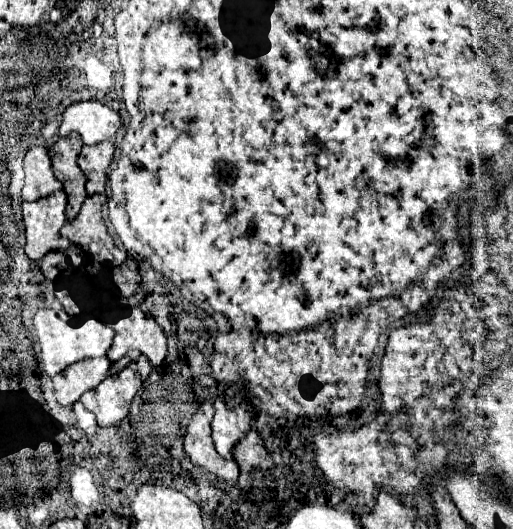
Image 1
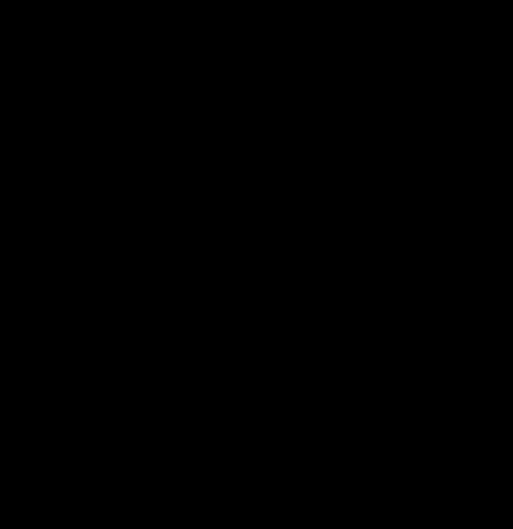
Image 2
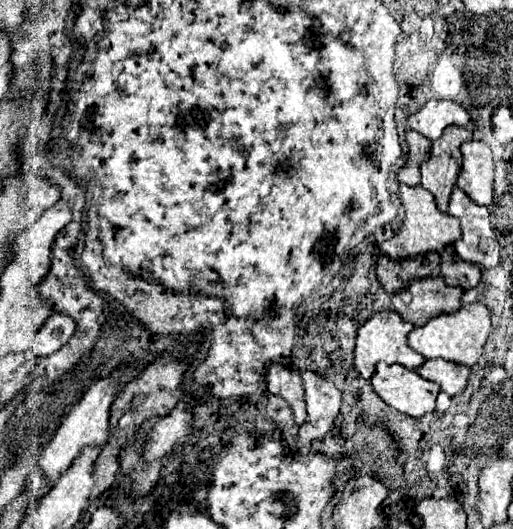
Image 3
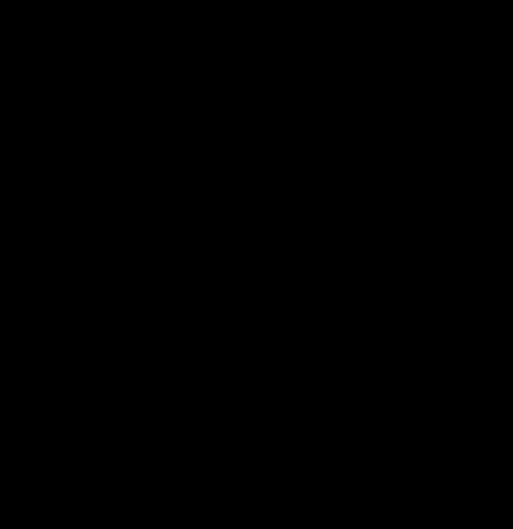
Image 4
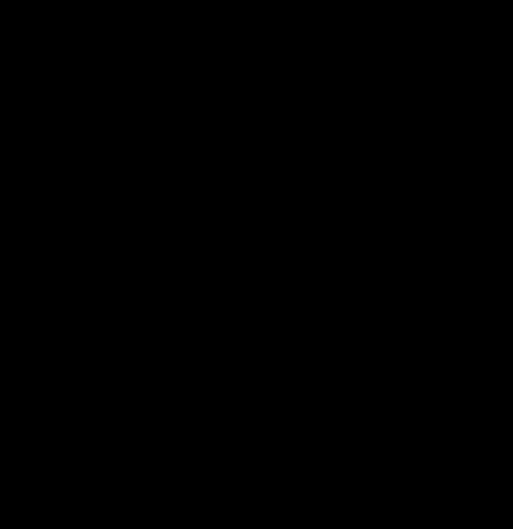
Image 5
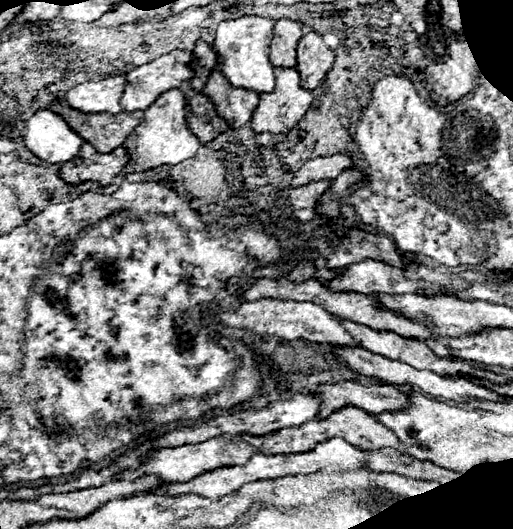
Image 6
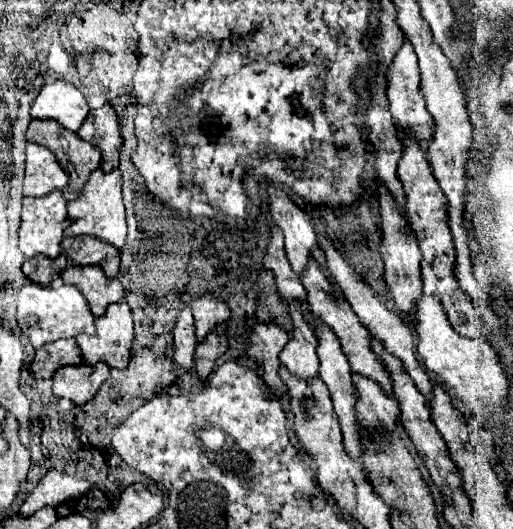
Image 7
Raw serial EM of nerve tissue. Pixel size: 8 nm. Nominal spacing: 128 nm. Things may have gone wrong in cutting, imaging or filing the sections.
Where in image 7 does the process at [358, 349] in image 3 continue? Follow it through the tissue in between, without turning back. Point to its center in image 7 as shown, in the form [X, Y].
[113, 335]

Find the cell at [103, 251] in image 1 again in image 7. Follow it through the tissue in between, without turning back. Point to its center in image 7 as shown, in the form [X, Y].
[99, 211]

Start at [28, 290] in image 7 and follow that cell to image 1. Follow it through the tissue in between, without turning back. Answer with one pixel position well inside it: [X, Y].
[65, 340]

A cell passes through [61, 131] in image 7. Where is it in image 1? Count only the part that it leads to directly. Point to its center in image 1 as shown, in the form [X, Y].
[63, 154]

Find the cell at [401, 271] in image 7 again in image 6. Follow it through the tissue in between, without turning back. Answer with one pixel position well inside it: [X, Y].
[374, 399]

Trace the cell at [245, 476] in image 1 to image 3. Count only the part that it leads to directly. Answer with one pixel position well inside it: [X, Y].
[279, 414]

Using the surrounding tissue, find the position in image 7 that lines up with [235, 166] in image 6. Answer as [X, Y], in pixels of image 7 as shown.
[154, 277]

